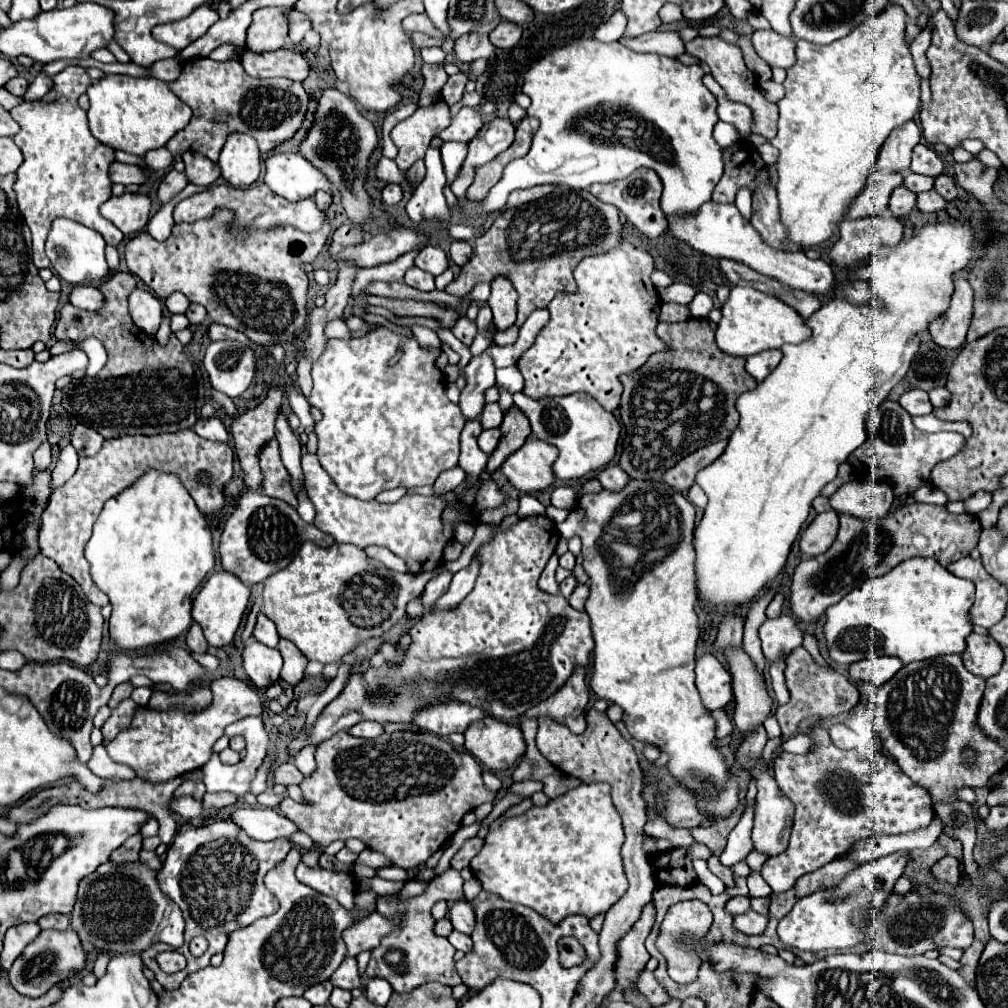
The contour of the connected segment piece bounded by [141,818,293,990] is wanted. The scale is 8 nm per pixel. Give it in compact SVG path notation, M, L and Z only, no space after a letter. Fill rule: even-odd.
M231 818L215 820L203 826L183 824L173 844L167 850L167 858L163 868L159 870L159 884L163 892L179 904L185 918L185 944L177 948L187 958L187 968L183 972L167 974L157 964L157 954L167 950L167 944L153 944L145 952L141 952L143 964L155 972L155 978L165 986L165 990L177 990L185 980L187 972L201 970L209 966L209 958L217 952L225 950L229 932L237 928L245 928L263 916L271 916L277 912L279 904L271 892L263 886L263 876L271 870L279 860L287 856L293 844L287 838L259 842L249 838ZM193 936L205 936L209 940L209 950L195 958L189 952L189 942Z

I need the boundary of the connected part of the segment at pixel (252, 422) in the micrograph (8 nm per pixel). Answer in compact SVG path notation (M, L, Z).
M279 384L279 386L271 386L265 402L261 402L257 408L253 410L247 410L245 414L237 416L233 420L233 426L231 426L231 436L235 440L235 452L239 456L239 462L241 462L241 468L245 472L245 484L253 490L259 490L259 484L261 484L261 470L259 470L259 464L257 464L257 452L259 448L273 438L273 432L275 432L275 422L279 418L279 410L281 410L281 404L283 404L283 398L285 398L285 384Z

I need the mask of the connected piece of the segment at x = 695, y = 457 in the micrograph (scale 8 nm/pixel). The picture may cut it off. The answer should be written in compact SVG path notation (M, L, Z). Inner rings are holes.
M721 440L721 442L699 448L697 452L681 458L673 468L669 468L663 476L663 480L669 486L673 486L677 492L685 494L691 488L691 484L695 482L697 472L703 470L705 466L709 466L715 458L719 458L721 452L725 450L725 446L727 446L727 440Z

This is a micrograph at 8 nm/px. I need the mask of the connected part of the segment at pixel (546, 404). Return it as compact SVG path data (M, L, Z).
M523 392L513 394L515 404L527 414L533 436L559 448L559 458L553 464L553 474L559 480L581 478L593 470L601 470L613 456L619 440L619 422L591 394L545 396L533 400Z

